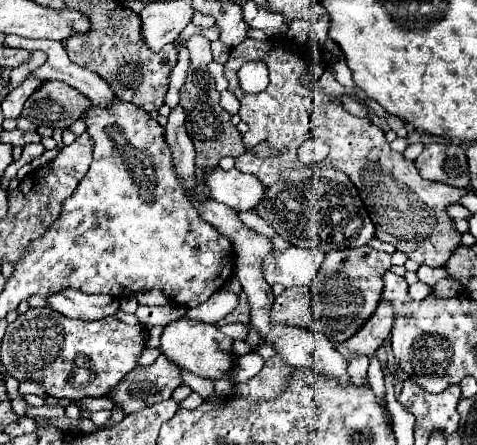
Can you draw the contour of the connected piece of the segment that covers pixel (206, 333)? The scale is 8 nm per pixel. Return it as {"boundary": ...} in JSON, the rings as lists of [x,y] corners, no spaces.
{"boundary":[[[186,318],[176,320],[174,324],[168,324],[162,334],[162,352],[180,368],[208,380],[220,380],[220,378],[232,378],[234,368],[234,356],[232,356],[232,344],[234,340],[222,334],[214,324],[198,324]]]}

